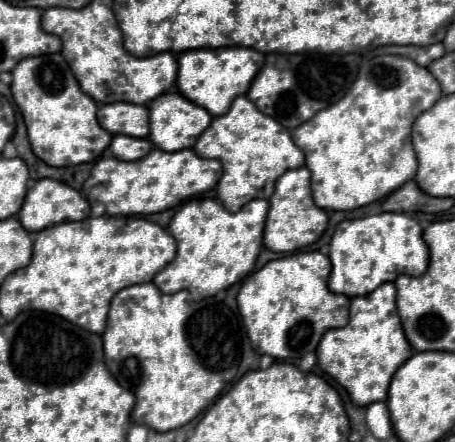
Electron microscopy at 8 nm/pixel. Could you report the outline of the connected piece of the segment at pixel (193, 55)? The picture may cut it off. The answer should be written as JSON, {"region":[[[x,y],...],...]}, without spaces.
{"region":[[[219,47],[219,49],[191,49],[179,55],[179,75],[177,89],[179,93],[201,105],[213,117],[225,115],[235,97],[247,95],[249,85],[261,65],[265,63],[265,55],[249,49],[249,47]]]}

